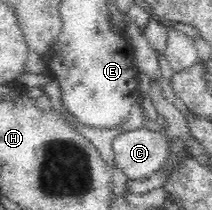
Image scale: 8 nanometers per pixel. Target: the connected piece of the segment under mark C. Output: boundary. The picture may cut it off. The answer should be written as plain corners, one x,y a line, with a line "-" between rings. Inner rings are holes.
144,125
118,134
113,150
117,167
129,179
144,179
161,170
171,153
168,138

